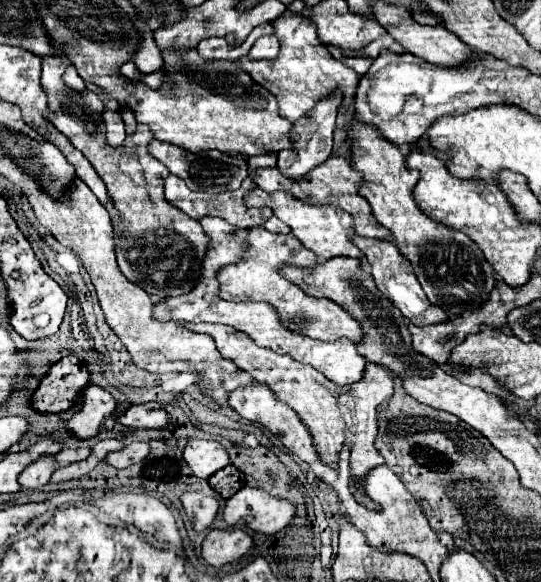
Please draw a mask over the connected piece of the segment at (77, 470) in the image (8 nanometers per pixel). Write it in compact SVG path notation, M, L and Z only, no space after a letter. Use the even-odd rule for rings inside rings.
M93 449L87 459L57 469L57 471L51 475L51 481L53 481L53 483L61 483L61 481L69 481L69 479L77 479L77 477L87 475L99 461L103 461L105 453L107 453L105 449Z

